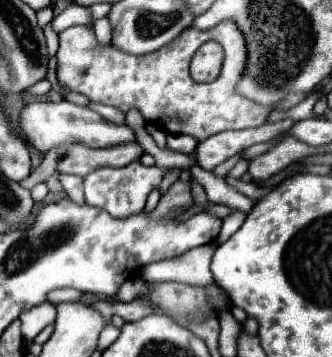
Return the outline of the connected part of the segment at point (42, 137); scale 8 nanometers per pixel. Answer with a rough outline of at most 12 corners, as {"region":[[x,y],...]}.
{"region":[[67,100],[25,104],[19,130],[39,152],[135,140]]}

